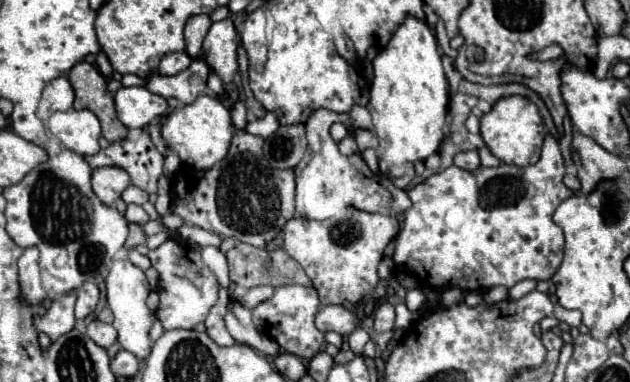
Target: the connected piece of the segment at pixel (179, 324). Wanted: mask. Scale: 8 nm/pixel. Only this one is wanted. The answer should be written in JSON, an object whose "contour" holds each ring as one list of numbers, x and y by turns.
{"contour":[[172,237,148,253,152,267,160,273,160,307,156,317,162,321,164,329,194,329,208,317,208,311,218,299,216,277,208,269,202,269,198,263,192,263,182,253,186,253,184,245]]}

